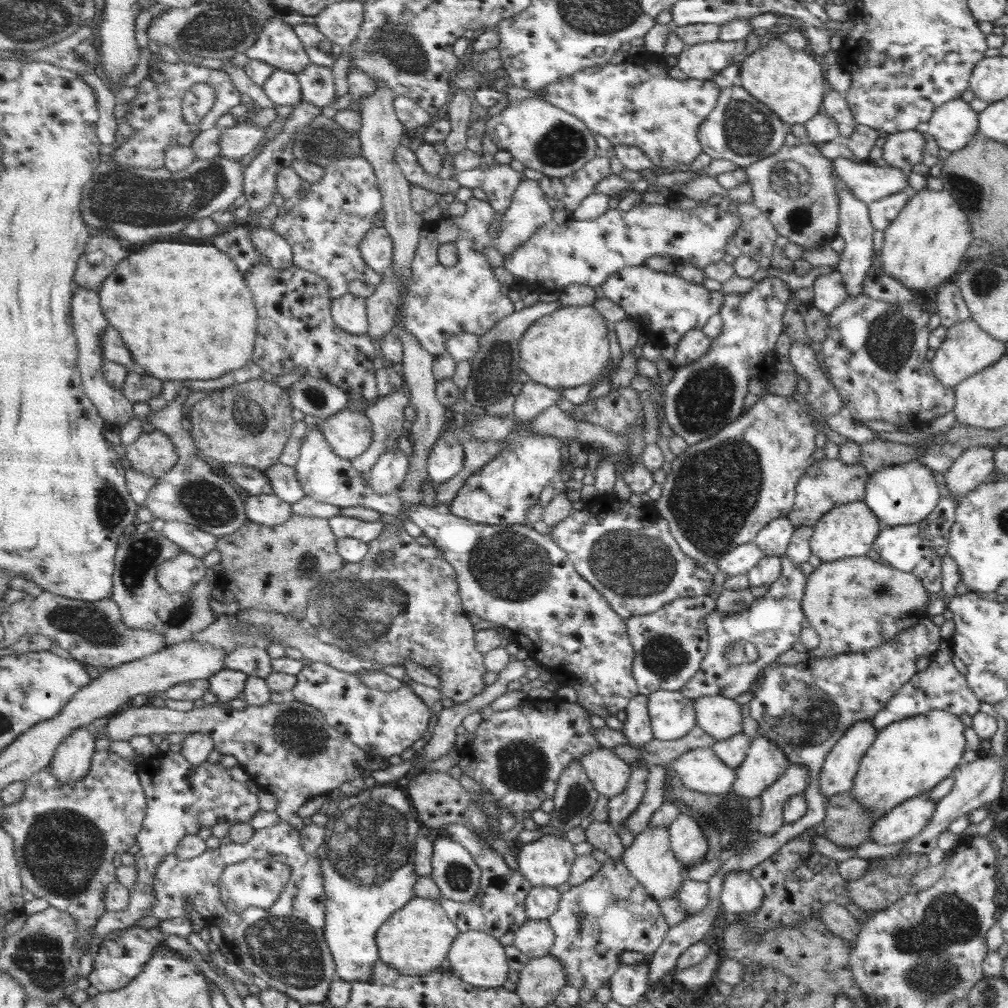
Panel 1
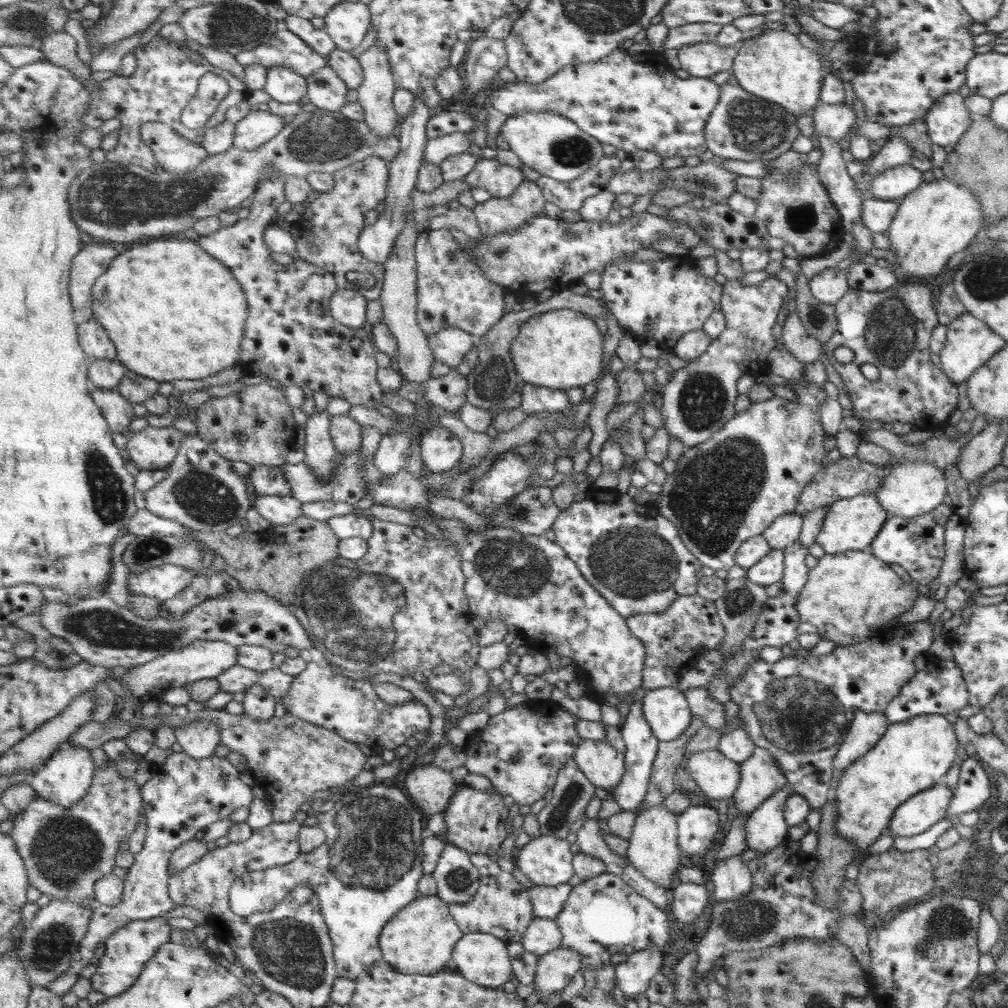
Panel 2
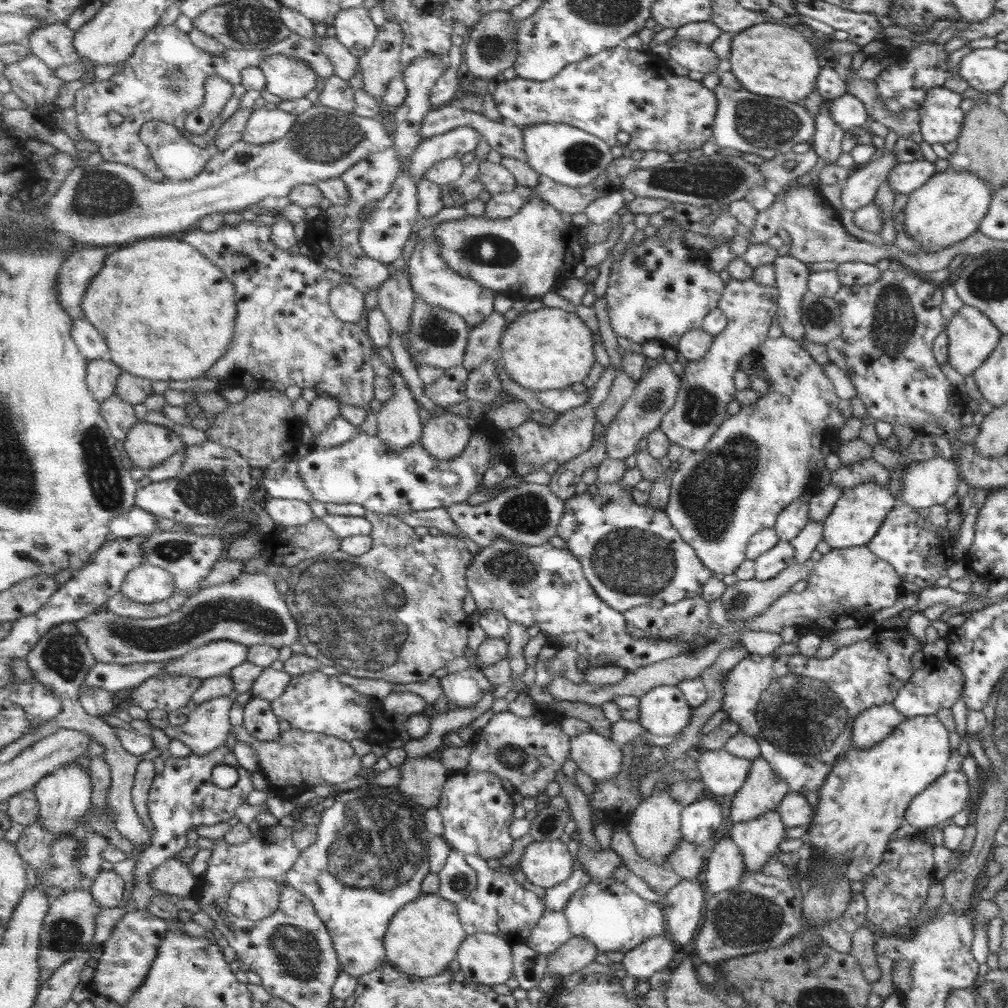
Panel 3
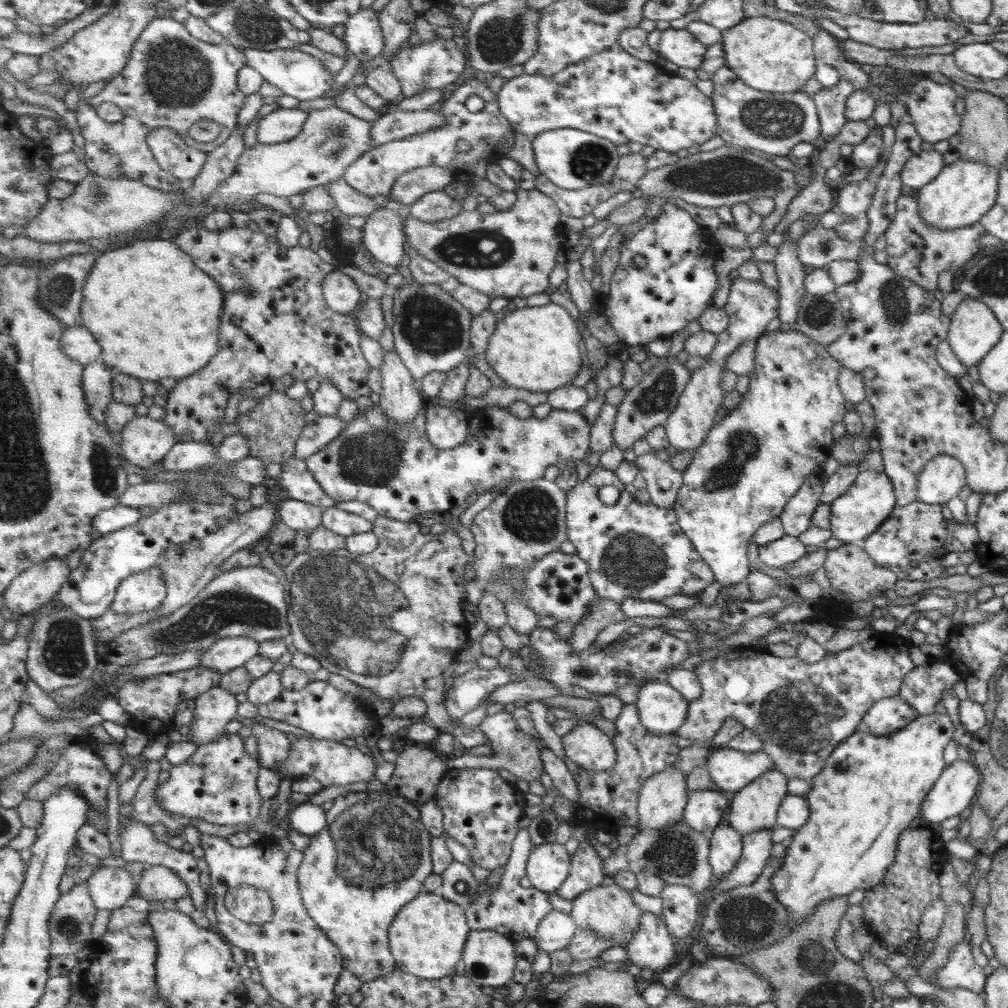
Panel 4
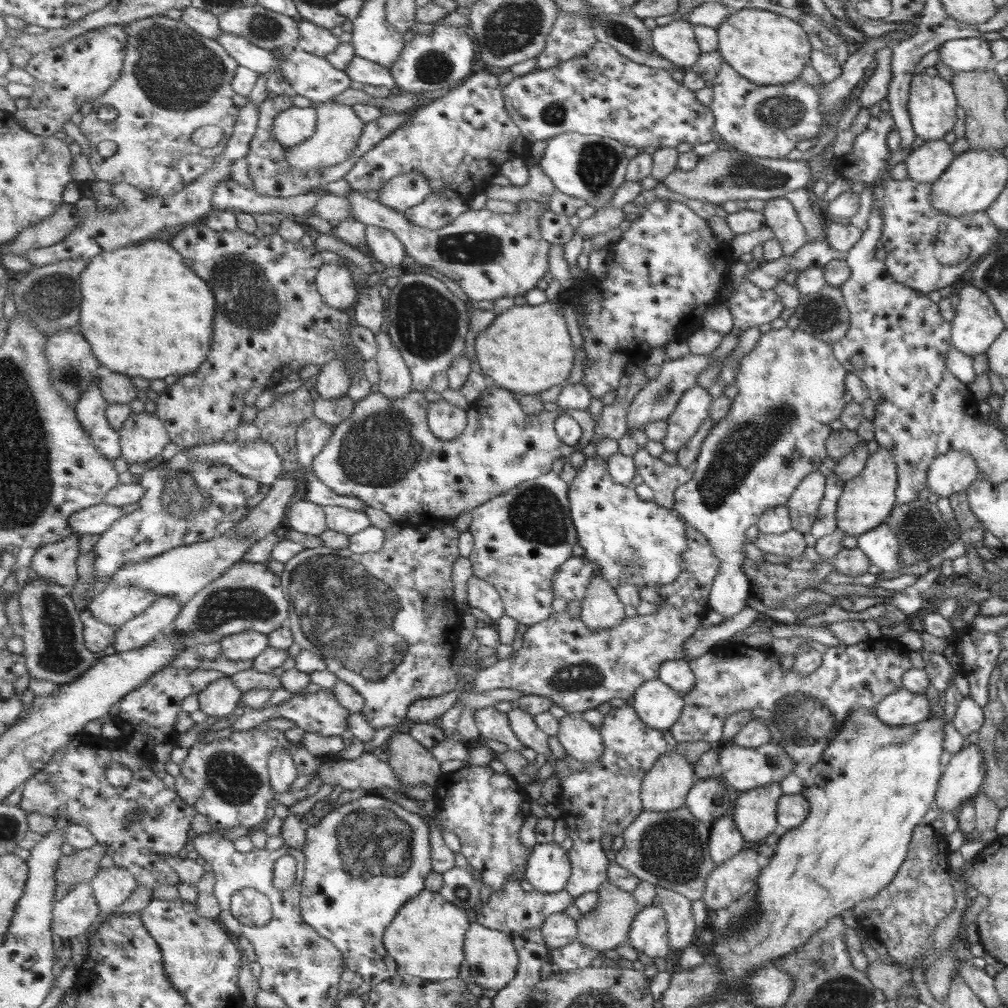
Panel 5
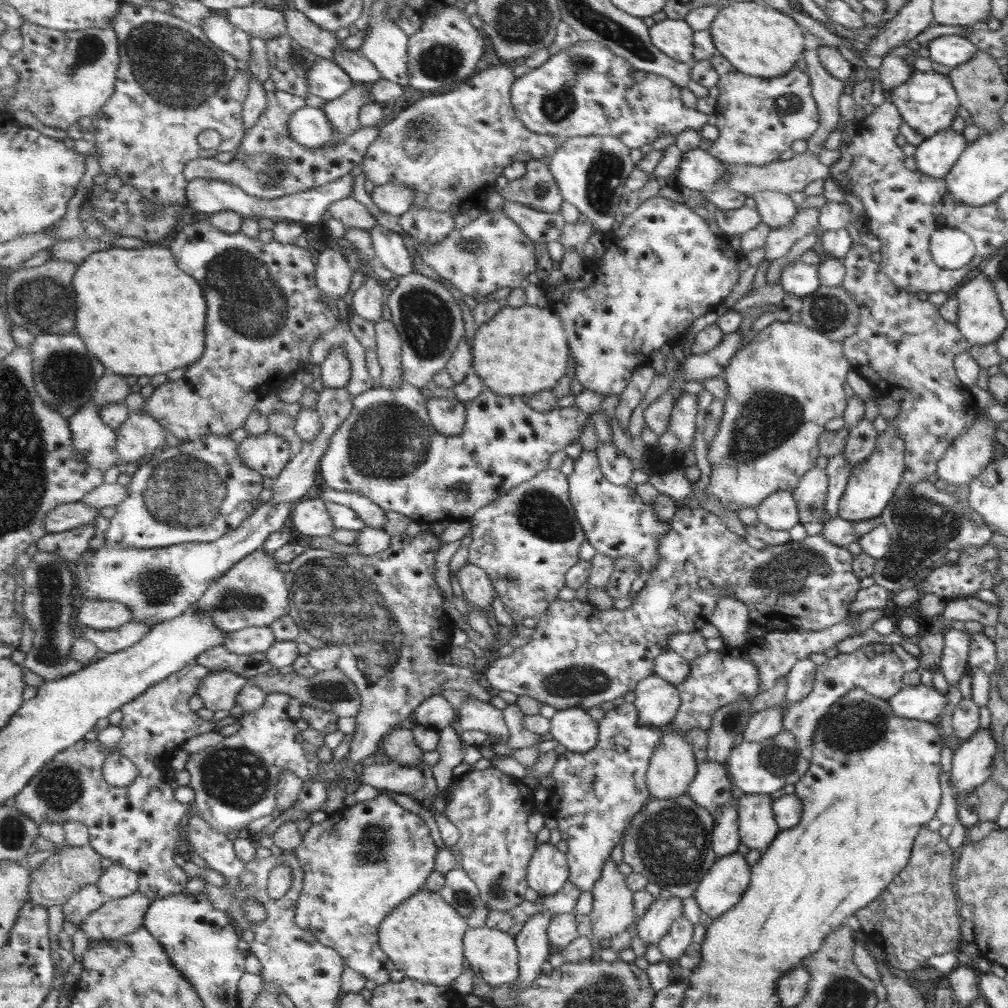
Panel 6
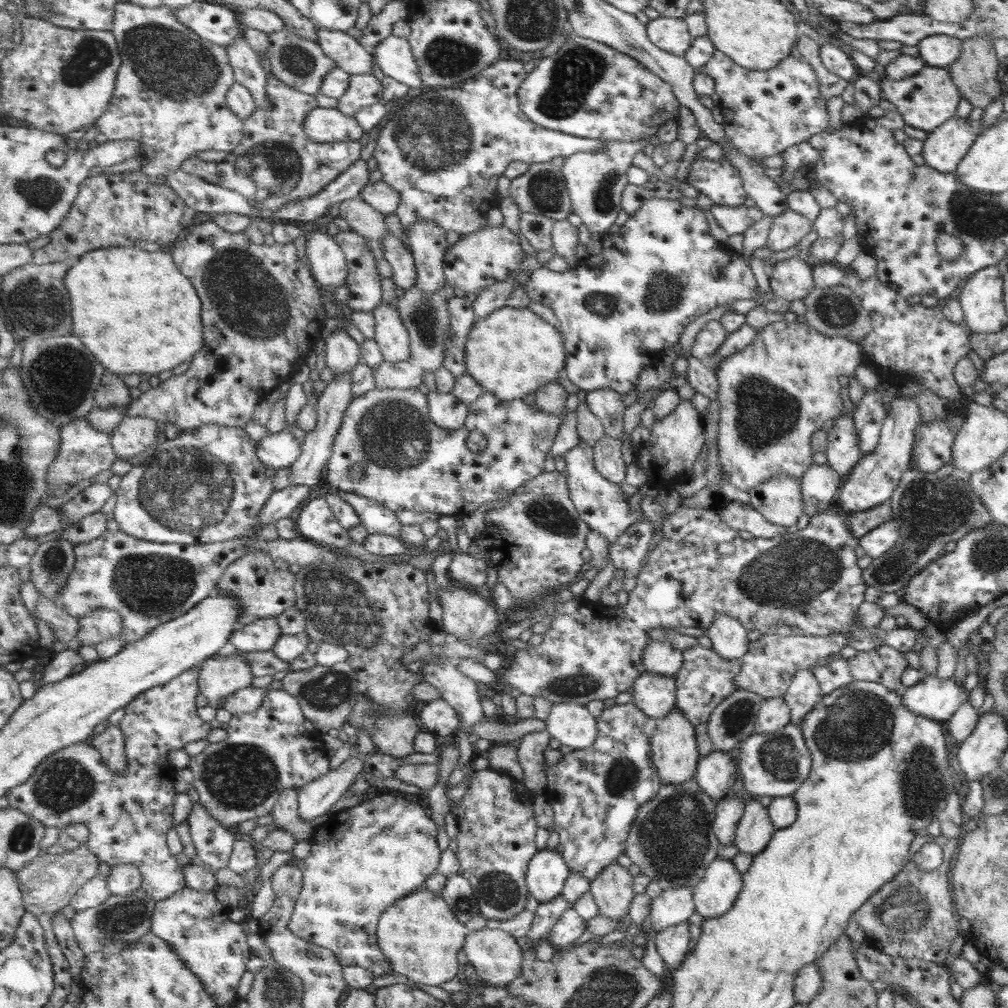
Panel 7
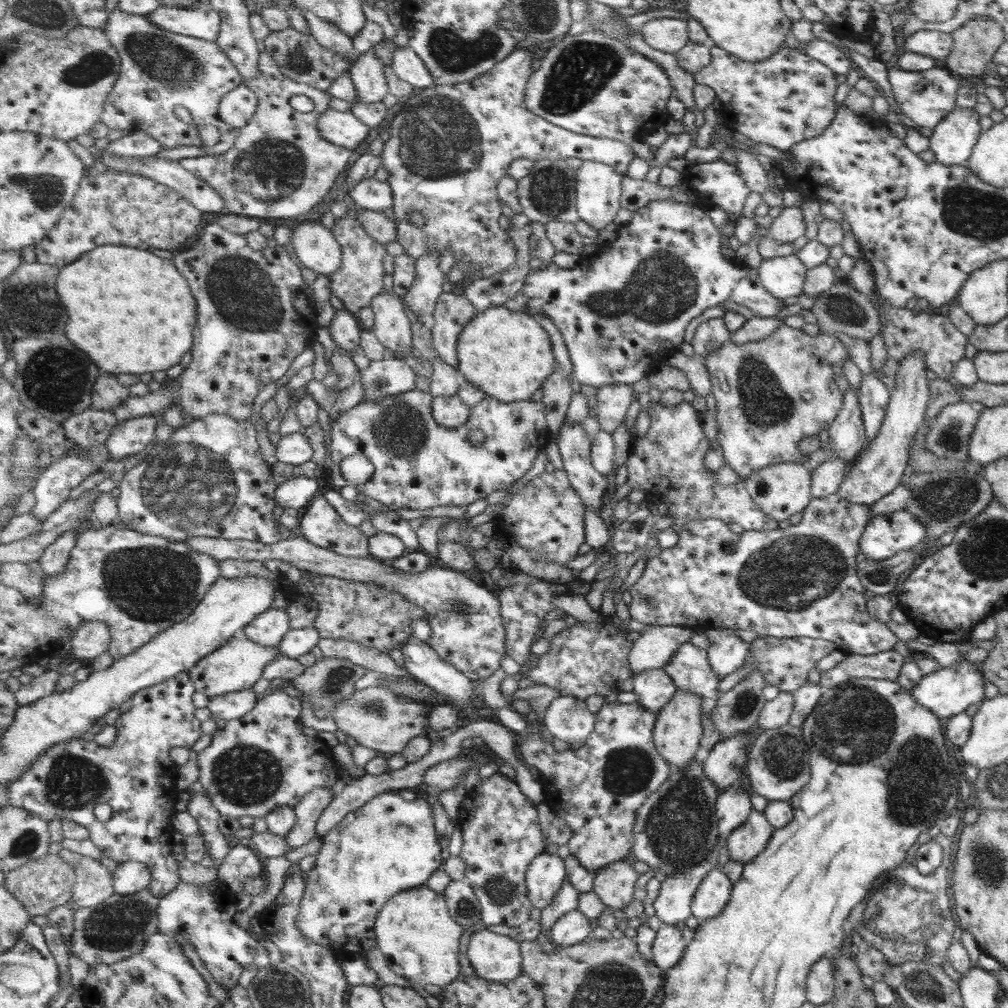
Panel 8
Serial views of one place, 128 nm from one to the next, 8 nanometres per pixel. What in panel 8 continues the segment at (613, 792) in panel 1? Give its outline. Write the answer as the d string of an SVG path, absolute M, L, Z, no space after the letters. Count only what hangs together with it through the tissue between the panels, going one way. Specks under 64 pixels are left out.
M575 696L556 698L547 710L543 725L549 733L572 744L584 744L596 730L596 714Z

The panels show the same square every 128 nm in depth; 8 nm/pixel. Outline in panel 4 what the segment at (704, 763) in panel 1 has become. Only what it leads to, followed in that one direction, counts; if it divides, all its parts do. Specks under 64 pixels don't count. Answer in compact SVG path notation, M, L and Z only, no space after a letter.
M727 747L710 749L704 766L711 782L715 783L719 791L727 792L739 791L772 768L769 756L763 750L737 752Z

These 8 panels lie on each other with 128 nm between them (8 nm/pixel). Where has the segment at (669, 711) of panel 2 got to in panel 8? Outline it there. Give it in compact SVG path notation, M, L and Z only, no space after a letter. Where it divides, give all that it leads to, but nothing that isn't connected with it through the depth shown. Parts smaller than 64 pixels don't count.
M661 668L641 671L633 677L632 682L632 692L637 700L656 715L678 692L676 681Z

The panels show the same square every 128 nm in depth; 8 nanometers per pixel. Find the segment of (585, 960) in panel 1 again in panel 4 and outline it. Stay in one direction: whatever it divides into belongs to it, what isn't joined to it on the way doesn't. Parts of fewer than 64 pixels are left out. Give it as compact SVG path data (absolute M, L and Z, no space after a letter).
M608 881L583 892L572 901L571 916L576 920L578 929L592 931L601 938L611 938L615 940L615 945L626 949L640 930L641 918L645 916L645 911L635 904L635 898L631 896L629 889Z

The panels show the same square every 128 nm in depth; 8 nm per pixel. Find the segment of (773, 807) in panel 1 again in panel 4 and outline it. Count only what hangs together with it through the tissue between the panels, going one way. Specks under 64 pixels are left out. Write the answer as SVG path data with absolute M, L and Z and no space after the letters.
M773 827L741 836L742 851L739 860L735 868L731 868L725 876L716 878L711 896L715 897L717 893L721 894L737 885L749 885L757 878L757 875L761 874L761 870L766 865L765 860L769 859L771 846L773 846L771 832L773 832Z

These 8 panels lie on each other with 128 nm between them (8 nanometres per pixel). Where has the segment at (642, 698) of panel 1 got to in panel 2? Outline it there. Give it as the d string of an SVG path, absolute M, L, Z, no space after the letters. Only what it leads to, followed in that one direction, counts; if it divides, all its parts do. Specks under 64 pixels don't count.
M641 698L631 705L631 710L622 725L622 736L627 747L625 752L627 772L625 772L619 786L612 790L613 799L619 805L621 811L633 812L637 808L641 808L647 796L655 759L660 747L660 741L652 732L651 725L644 715L643 700Z

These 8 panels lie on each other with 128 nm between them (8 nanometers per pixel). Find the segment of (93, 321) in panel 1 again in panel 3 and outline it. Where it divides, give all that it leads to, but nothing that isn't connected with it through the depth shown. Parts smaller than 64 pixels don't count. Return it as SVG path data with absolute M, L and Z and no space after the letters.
M117 394L106 398L100 405L101 415L108 421L113 436L118 440L125 441L129 430L141 421L141 418L136 415L134 404L123 400Z

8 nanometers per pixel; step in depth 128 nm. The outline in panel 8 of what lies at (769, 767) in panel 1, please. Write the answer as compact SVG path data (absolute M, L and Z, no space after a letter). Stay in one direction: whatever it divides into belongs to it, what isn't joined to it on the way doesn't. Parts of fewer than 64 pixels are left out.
M751 809L745 821L723 840L728 858L741 864L748 863L765 848L774 829L763 813Z

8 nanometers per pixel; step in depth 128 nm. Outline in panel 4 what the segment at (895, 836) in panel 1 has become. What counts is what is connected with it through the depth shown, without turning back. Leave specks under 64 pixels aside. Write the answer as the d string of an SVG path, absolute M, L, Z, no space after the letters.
M957 759L946 765L919 804L923 825L962 816L976 796L980 776L972 762Z

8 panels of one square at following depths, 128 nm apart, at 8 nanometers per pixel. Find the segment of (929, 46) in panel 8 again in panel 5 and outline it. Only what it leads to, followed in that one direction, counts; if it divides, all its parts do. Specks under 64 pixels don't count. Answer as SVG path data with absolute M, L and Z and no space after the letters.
M979 37L949 40L940 46L937 58L956 72L992 70L994 64L990 46Z

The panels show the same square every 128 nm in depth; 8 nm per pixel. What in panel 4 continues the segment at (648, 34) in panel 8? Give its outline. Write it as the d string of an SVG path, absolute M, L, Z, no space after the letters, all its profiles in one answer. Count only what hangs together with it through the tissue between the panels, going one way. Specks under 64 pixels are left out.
M668 28L662 32L654 29L647 34L647 46L677 67L697 70L705 60L707 47L701 45L686 28Z

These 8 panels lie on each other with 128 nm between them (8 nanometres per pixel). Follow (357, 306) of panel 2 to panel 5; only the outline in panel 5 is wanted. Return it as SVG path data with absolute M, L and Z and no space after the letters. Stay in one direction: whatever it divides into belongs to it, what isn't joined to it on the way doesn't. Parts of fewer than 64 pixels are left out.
M326 263L321 266L316 283L324 301L333 308L351 311L356 304L360 288L357 288L351 274L353 270L346 263L340 266Z

